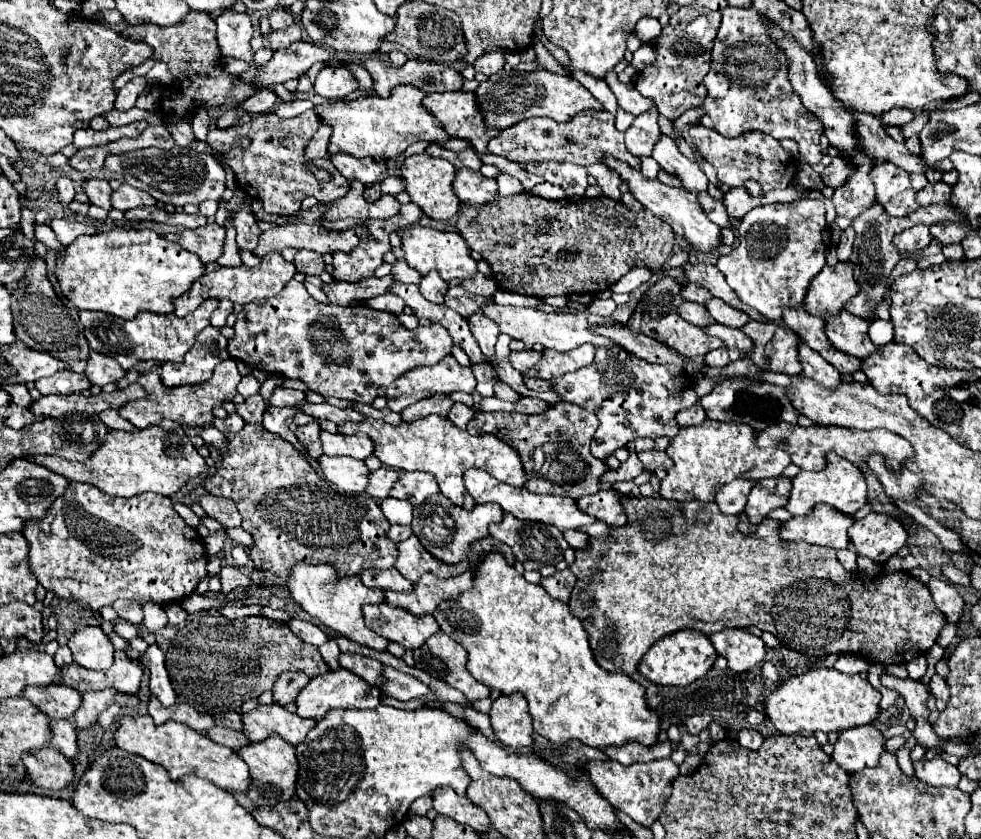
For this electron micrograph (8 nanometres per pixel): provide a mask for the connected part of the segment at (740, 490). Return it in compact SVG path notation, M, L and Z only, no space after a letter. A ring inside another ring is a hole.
M732 480L732 482L724 484L724 488L720 488L714 502L718 504L720 512L724 512L724 514L740 514L746 506L752 486L754 486L754 482L750 482L750 480Z

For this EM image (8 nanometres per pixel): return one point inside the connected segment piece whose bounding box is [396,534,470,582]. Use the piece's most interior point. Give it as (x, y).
(414, 561)

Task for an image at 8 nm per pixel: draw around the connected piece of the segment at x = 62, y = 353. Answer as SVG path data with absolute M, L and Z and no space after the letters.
M40 256L34 258L34 262L30 264L24 278L30 282L30 286L26 290L12 290L14 332L16 332L18 340L22 340L26 346L30 346L38 352L48 352L50 356L66 362L68 370L84 372L90 346L84 338L84 328L78 320L78 312L60 302L60 298L56 296L50 280L48 280L46 264L42 262Z

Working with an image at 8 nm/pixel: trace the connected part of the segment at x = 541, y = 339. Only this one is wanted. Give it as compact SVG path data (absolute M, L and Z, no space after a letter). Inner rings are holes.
M484 304L482 306L484 314L488 318L492 318L498 326L500 326L500 332L516 338L516 340L522 340L526 346L534 346L534 344L540 344L544 348L552 348L552 350L558 350L558 352L570 352L574 350L576 346L582 346L582 342L590 342L594 344L596 348L604 346L608 348L608 344L616 344L614 340L606 338L606 336L600 336L600 334L594 334L590 328L592 326L616 326L616 320L612 316L594 316L594 314L588 314L588 312L552 312L552 314L546 314L546 312L540 312L536 308L516 308L516 306L500 306L500 304Z

